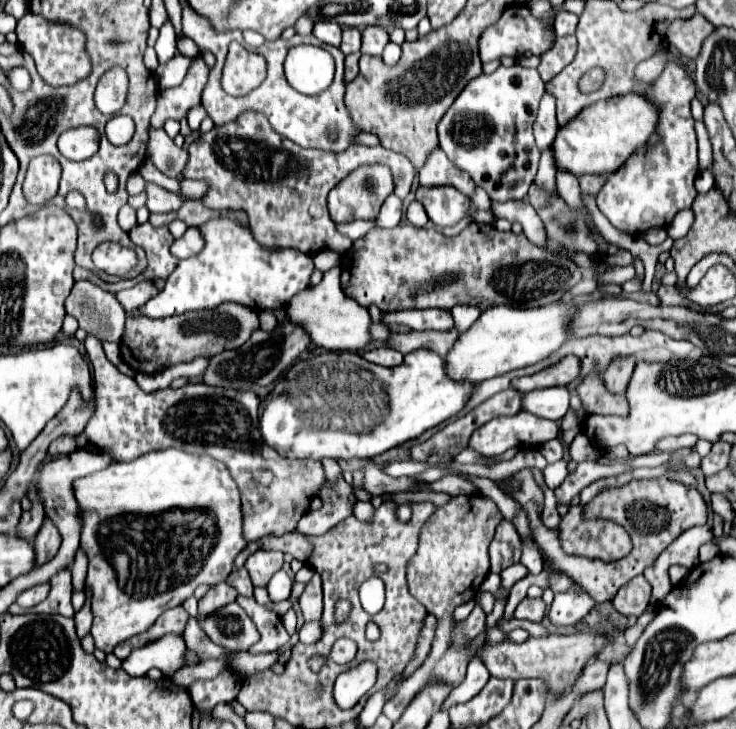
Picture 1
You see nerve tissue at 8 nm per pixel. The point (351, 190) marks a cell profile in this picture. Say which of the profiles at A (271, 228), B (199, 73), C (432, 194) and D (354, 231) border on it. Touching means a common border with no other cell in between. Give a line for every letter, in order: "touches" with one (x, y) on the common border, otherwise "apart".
A: touches (348, 174)
B: apart
C: apart
D: touches (356, 219)

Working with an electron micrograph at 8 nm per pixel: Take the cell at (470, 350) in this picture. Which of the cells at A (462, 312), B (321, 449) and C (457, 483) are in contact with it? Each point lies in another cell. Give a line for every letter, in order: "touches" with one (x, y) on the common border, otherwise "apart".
A: touches (472, 324)
B: touches (451, 376)
C: apart

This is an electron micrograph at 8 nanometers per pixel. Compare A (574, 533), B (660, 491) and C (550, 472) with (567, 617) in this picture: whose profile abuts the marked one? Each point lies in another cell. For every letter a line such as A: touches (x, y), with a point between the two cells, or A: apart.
A: apart
B: touches (587, 590)
C: apart

